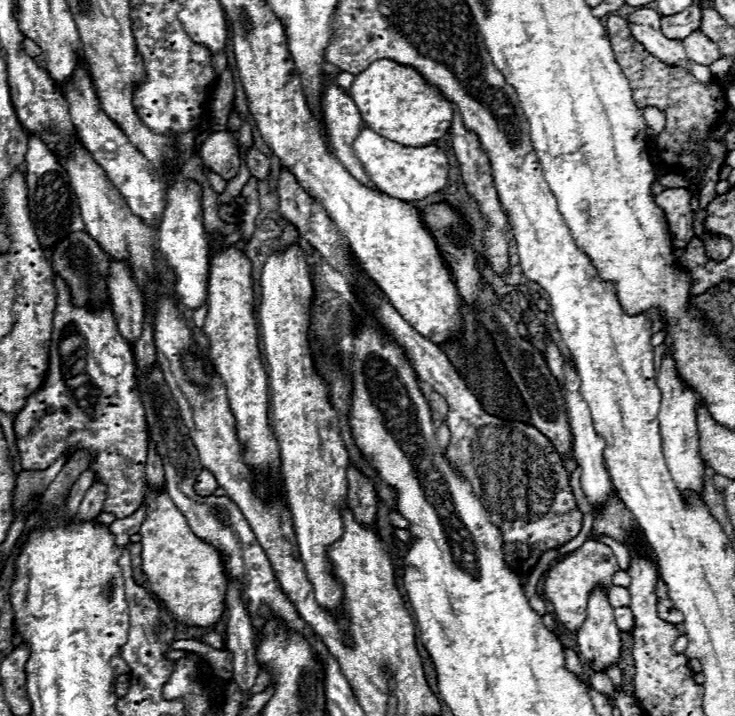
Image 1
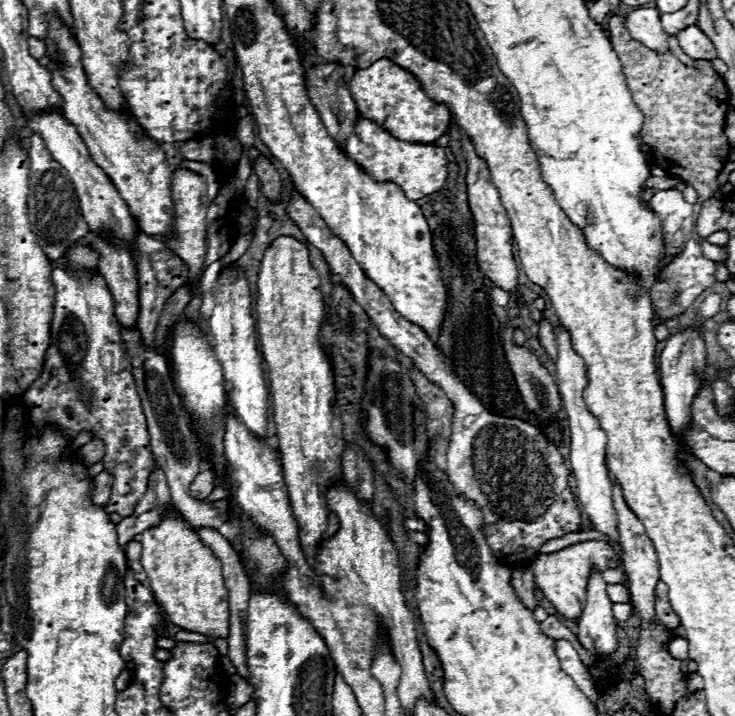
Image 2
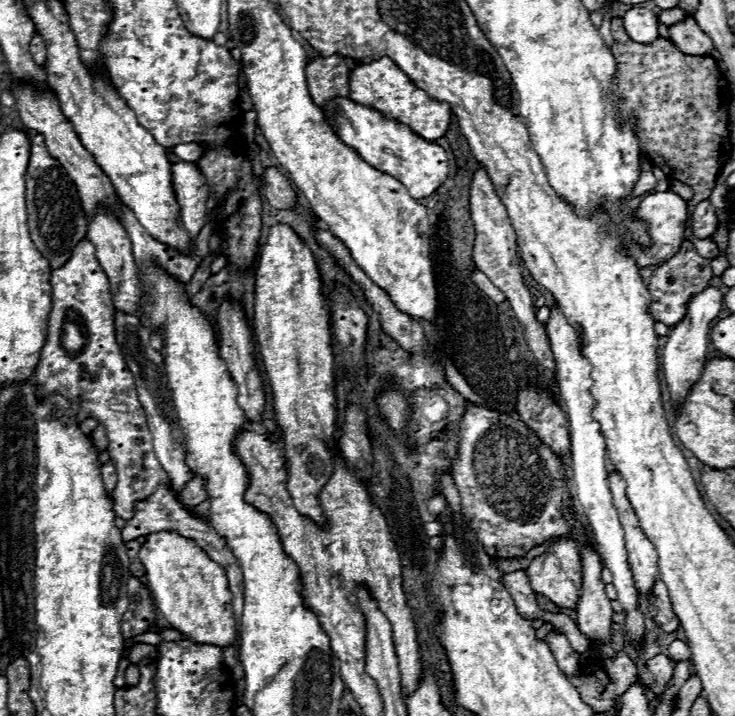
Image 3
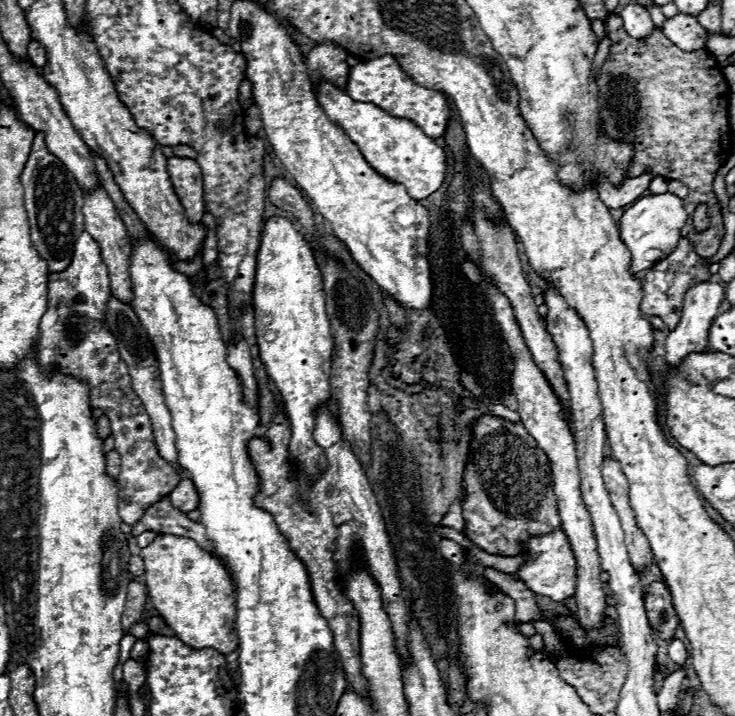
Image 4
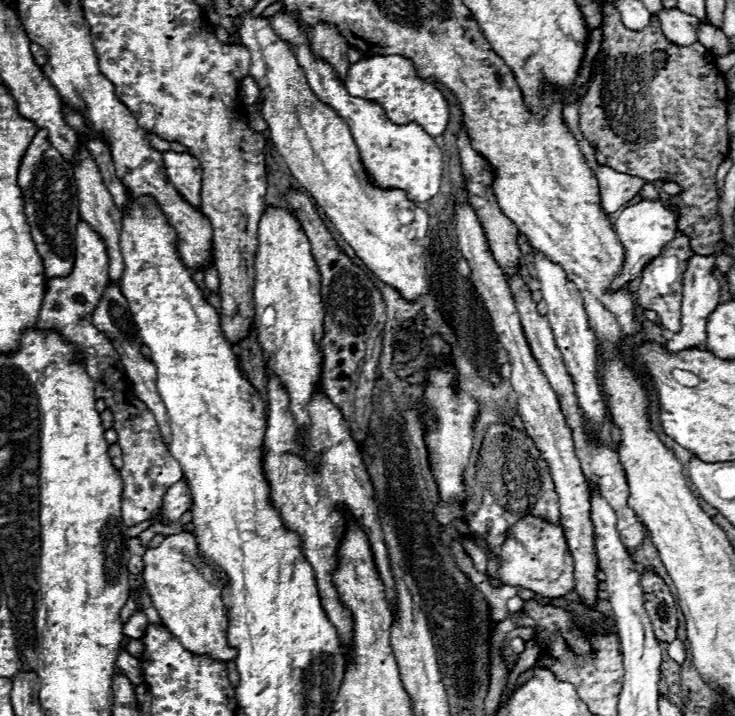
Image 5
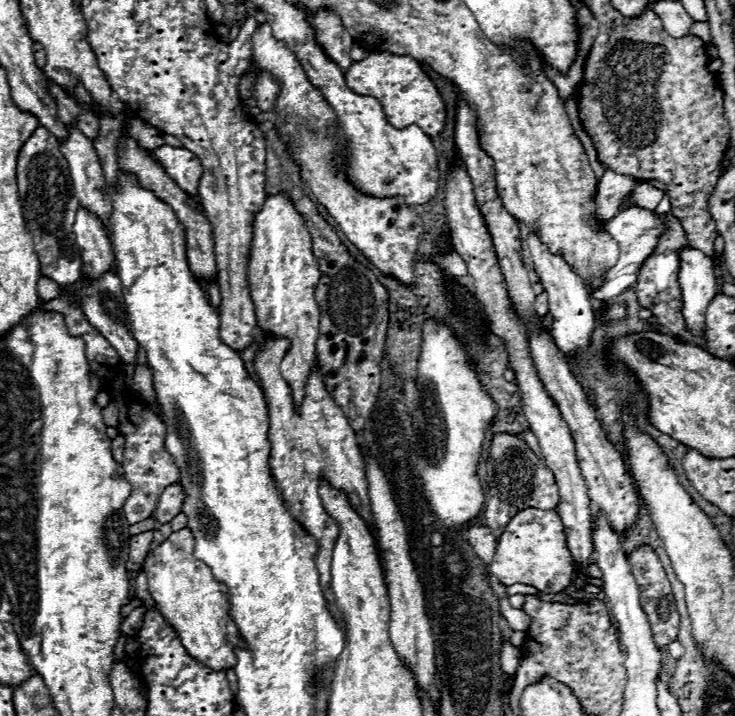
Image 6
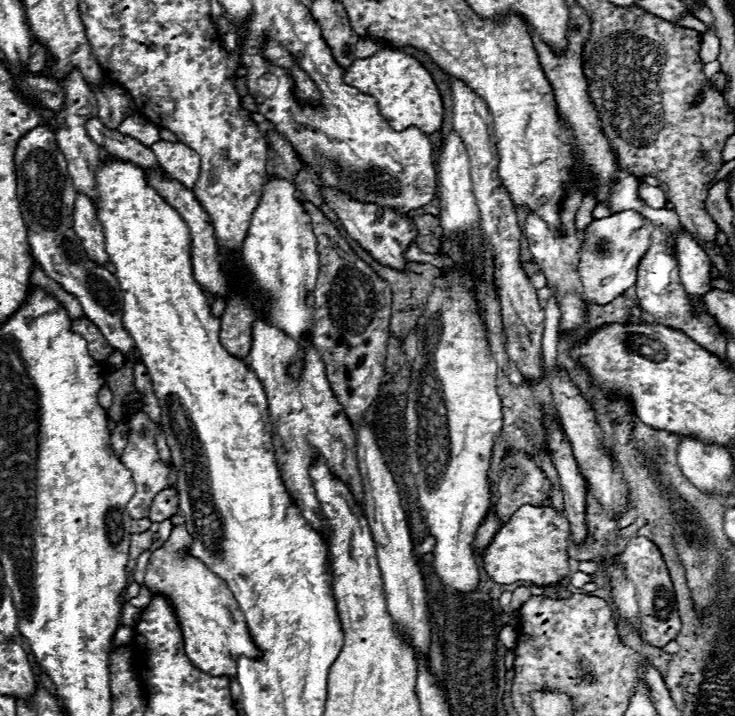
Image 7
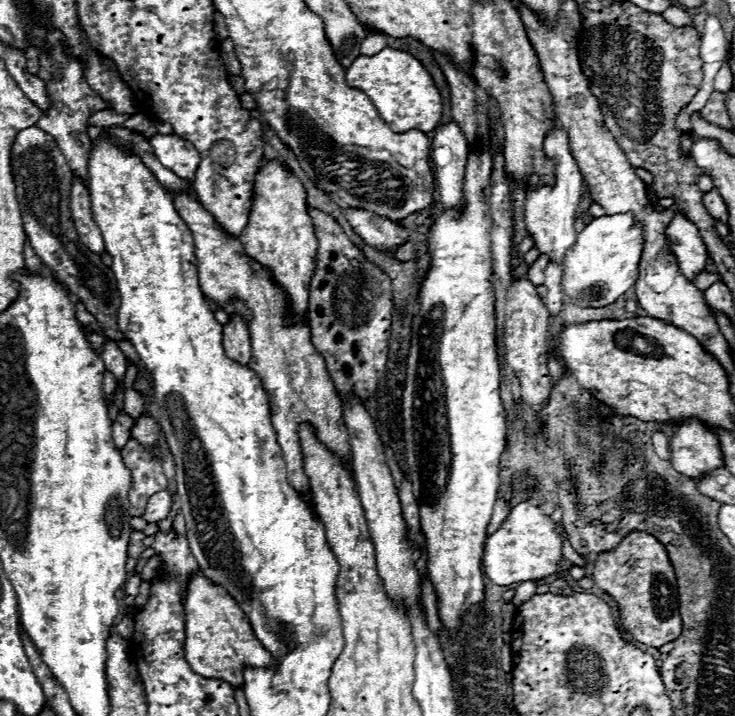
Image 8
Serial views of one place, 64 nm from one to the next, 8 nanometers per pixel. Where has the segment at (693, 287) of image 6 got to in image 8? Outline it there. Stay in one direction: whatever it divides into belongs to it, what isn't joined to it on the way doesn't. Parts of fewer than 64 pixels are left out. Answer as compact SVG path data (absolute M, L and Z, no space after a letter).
M670 206L670 210L674 212L674 218L666 226L664 234L670 242L670 250L676 254L676 260L680 262L682 274L692 282L692 278L700 270L704 270L708 252L694 222L690 222L676 206Z

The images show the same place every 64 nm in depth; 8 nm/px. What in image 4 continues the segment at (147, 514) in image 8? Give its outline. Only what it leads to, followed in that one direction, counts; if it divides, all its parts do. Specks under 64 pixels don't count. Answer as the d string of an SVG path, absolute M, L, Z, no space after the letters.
M182 478L178 482L178 486L168 494L172 506L176 506L178 510L184 510L184 512L190 512L198 506L198 494L196 494L196 488L194 484L188 480L188 478Z

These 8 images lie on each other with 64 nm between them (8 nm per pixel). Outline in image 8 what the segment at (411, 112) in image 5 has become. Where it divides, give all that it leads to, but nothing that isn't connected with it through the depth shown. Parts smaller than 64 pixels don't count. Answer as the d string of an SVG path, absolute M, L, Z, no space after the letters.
M386 46L374 56L358 56L346 68L346 84L350 88L362 90L378 108L382 120L394 132L408 132L412 128L422 130L422 132L432 132L442 118L440 92L434 86L432 76L408 52Z

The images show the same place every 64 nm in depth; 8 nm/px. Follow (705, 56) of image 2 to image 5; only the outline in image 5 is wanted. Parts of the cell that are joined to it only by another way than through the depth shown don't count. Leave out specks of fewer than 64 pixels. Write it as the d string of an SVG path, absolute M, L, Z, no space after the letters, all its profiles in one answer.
M662 8L658 12L658 18L660 18L660 24L662 24L662 32L668 40L672 40L680 46L688 46L688 44L696 42L696 30L698 30L698 24L700 24L698 18L684 14L678 8L672 8L672 10Z

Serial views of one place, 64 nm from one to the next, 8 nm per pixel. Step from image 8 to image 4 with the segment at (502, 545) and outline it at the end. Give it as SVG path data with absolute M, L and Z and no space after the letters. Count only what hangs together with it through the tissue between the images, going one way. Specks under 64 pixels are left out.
M562 530L532 536L530 540L524 542L520 554L530 554L530 562L524 562L512 576L516 580L522 580L528 590L548 596L556 602L562 602L562 600L574 596L574 592L576 592L576 560L574 560L570 542Z

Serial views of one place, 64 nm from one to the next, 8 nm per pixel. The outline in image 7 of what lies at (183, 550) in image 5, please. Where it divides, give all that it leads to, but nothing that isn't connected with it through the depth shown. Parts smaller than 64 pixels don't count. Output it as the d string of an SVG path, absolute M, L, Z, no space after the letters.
M182 524L174 526L168 544L152 552L144 574L144 584L152 590L152 594L158 592L172 600L182 628L186 656L190 658L190 662L206 674L236 678L238 656L260 658L262 654L256 648L248 632L244 614L240 612L238 602L232 598L226 582L220 582L220 578L216 578L200 560L192 556L184 560L178 556L180 548L190 550L190 542L192 536L186 532L186 528Z

